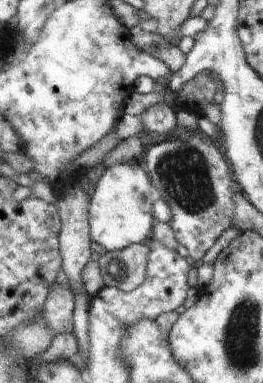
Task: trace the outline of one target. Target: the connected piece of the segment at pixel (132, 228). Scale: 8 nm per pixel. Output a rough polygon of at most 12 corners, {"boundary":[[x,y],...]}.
{"boundary":[[107,167],[90,237],[107,251],[148,242],[160,192],[144,167]]}

